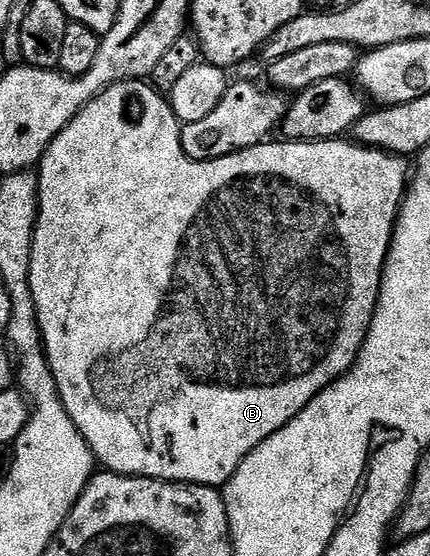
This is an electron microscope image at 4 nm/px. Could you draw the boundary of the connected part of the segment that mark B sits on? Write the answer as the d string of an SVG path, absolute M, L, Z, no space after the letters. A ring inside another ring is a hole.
M127 79L125 83L110 85L98 97L91 99L72 118L70 125L66 125L66 129L62 129L62 133L54 137L54 141L48 146L38 164L40 208L36 218L36 232L30 257L30 293L34 293L34 305L38 309L40 337L44 341L44 354L48 356L48 367L52 370L52 382L58 385L62 405L70 421L74 421L78 433L82 433L82 437L87 441L95 462L103 470L113 471L116 475L136 475L139 479L167 479L170 483L200 483L204 487L220 489L255 447L262 445L266 437L278 433L278 429L294 421L294 417L298 417L298 413L302 413L302 409L306 409L306 405L310 405L310 401L314 401L314 397L318 397L322 389L338 381L354 365L366 341L366 333L370 329L378 305L380 282L384 276L384 263L388 259L392 235L396 231L396 218L400 216L400 207L404 203L404 192L408 190L410 182L410 163L407 158L390 155L386 151L376 151L372 147L361 147L359 143L345 141L343 138L326 139L319 143L265 141L257 147L247 147L244 151L235 151L233 155L226 157L218 157L210 161L194 161L186 157L182 149L181 126L180 120L172 112L171 102L157 91L151 82Z

